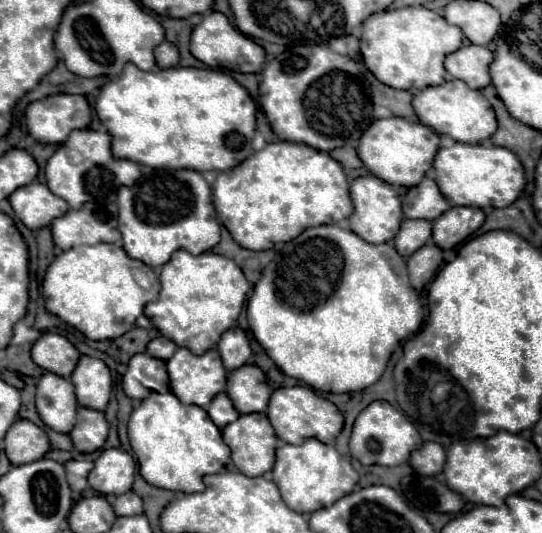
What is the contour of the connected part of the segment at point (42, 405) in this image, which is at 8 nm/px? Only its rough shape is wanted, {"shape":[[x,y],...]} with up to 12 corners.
{"shape":[[45,372],[37,412],[45,426],[69,434],[77,400],[71,380]]}

